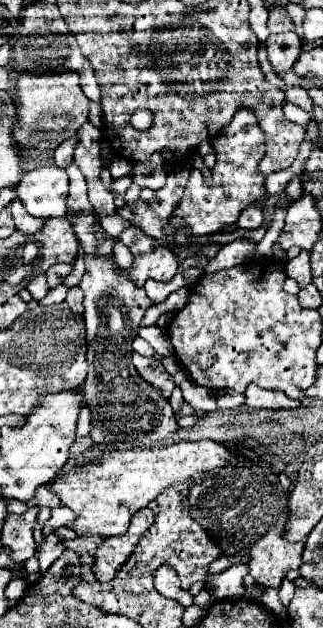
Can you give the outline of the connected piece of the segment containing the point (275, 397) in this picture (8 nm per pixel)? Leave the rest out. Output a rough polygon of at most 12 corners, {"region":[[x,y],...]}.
{"region":[[250,384],[246,404],[254,408],[298,408],[278,390]]}

